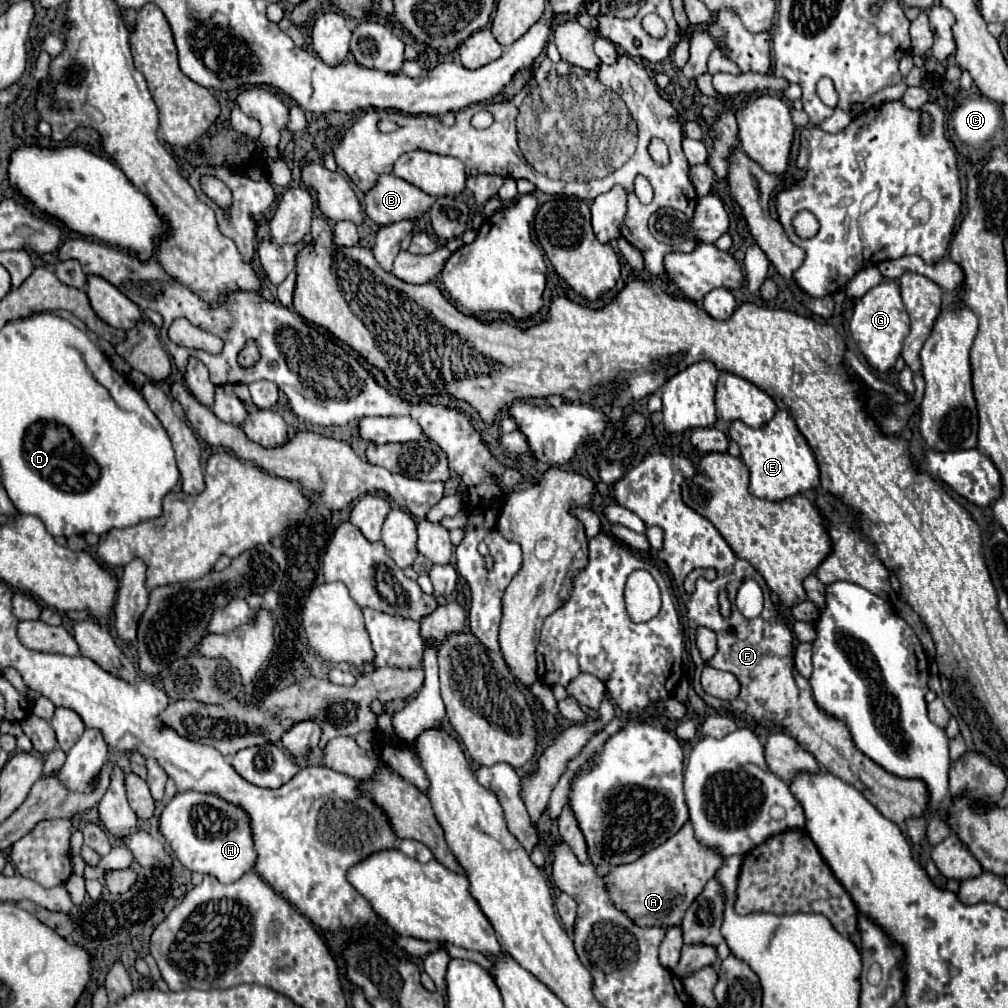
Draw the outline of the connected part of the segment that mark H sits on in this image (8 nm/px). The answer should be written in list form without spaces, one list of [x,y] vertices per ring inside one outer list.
[[[197,791],[177,793],[159,815],[159,831],[173,849],[175,857],[187,869],[213,875],[221,883],[237,881],[253,867],[253,861],[257,859],[249,833],[249,817],[245,817],[245,811],[213,795]]]

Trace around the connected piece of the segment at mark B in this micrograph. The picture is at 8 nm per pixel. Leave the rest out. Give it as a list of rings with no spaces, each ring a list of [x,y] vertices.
[[[385,175],[377,185],[365,193],[365,213],[377,225],[391,225],[403,219],[421,219],[434,203],[415,185],[399,179],[397,175]]]

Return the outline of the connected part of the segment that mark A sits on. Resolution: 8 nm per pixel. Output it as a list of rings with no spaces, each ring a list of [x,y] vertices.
[[[685,823],[673,837],[657,849],[645,853],[645,857],[633,861],[633,865],[619,865],[617,869],[611,869],[603,875],[603,883],[613,907],[623,911],[635,925],[657,925],[669,929],[681,925],[681,917],[721,867],[721,861],[723,857],[711,849],[705,849],[705,845],[695,839],[693,827]]]

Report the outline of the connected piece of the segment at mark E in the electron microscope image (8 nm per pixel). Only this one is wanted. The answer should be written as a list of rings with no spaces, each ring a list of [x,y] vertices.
[[[781,409],[763,429],[753,429],[741,421],[731,423],[729,437],[739,445],[741,459],[751,473],[751,495],[769,501],[781,501],[819,485],[819,467],[807,439],[799,433],[789,411]]]

